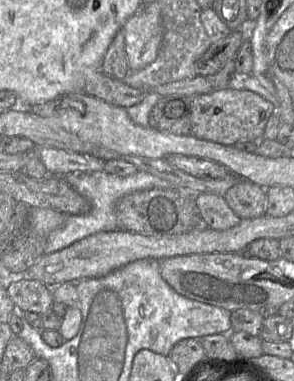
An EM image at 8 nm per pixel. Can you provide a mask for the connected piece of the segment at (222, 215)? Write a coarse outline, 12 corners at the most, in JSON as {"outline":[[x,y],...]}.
{"outline":[[199,193],[195,202],[208,228],[241,221],[223,196]]}

